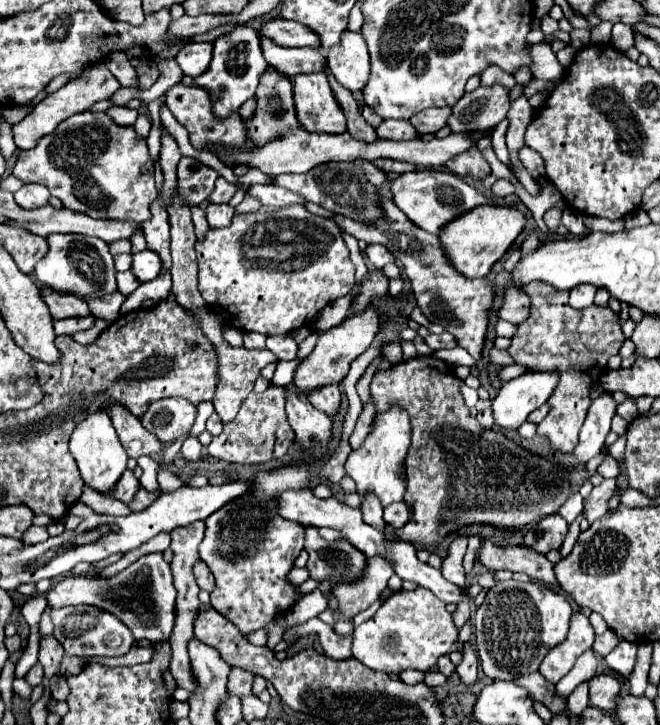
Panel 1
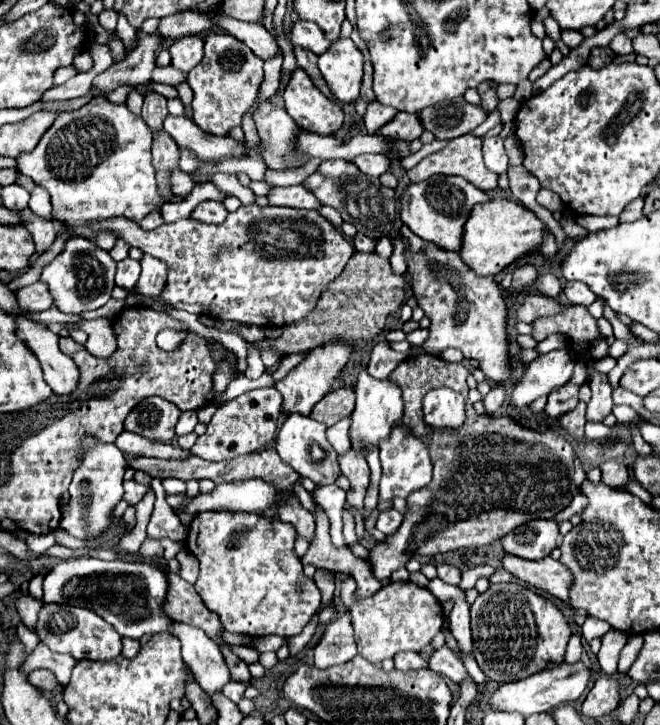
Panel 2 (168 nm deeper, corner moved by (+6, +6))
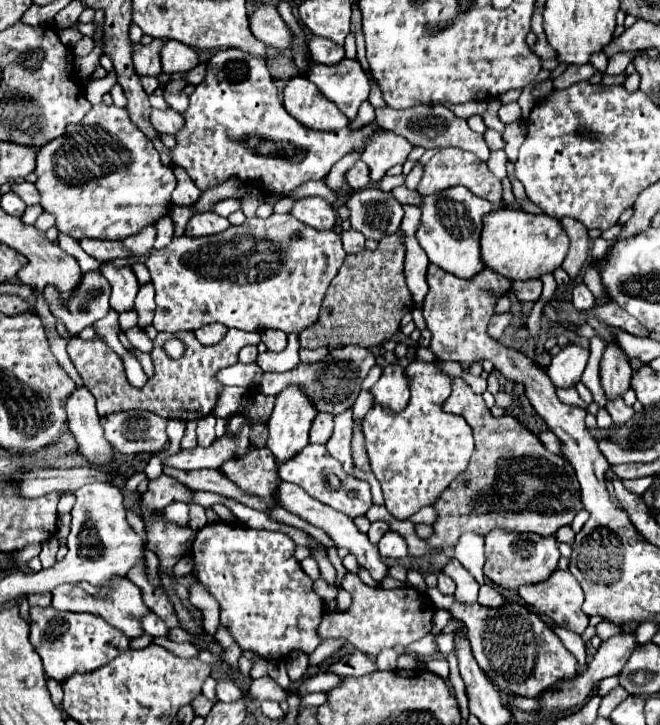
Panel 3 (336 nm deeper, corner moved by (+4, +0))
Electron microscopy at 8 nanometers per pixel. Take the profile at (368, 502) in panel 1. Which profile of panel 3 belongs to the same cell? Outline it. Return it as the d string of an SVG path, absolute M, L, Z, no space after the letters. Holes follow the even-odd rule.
M346 410L338 416L334 416L334 432L326 444L328 454L334 456L338 462L342 462L344 470L352 474L354 462L350 456L350 440L352 440L352 410Z

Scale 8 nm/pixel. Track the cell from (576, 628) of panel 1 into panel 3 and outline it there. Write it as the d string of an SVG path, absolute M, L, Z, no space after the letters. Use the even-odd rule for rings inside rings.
M600 622L600 624L596 626L596 632L598 632L598 636L600 636L602 640L606 640L606 638L618 634L618 632L620 632L620 626L610 624L610 622Z

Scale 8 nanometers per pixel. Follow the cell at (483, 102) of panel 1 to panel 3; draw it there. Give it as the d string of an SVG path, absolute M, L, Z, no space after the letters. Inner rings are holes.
M384 106L382 110L376 110L376 122L384 130L392 130L394 134L400 134L408 142L412 142L412 146L422 146L422 148L456 146L456 148L462 148L462 150L476 154L480 162L486 162L490 156L490 150L484 142L484 136L472 132L464 118L458 118L452 110L448 110L444 106L412 106L408 110L396 110L396 108Z

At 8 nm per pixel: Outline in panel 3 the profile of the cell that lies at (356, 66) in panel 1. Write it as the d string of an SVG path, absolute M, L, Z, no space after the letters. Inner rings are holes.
M344 58L336 66L312 64L306 78L318 86L318 90L348 116L356 118L360 104L368 98L370 86L362 66L356 60Z

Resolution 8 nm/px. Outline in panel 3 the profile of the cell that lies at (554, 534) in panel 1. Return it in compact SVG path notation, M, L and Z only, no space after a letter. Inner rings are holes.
M500 528L492 530L486 536L486 562L484 562L484 576L492 580L492 584L518 590L526 584L544 582L556 570L560 558L558 540L556 536L538 536L538 534L518 534L518 532L504 532Z

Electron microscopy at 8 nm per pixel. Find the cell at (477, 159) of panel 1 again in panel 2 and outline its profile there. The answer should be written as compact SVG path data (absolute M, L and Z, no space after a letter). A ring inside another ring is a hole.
M466 134L448 142L448 146L436 154L422 158L408 170L412 182L422 182L432 174L454 174L472 182L480 190L494 190L498 174L490 172L482 160L482 140Z

